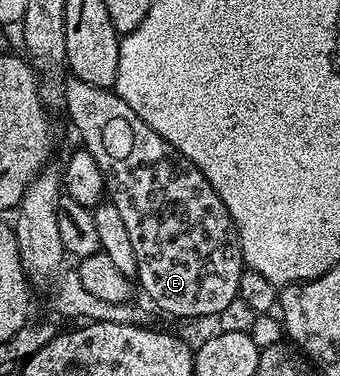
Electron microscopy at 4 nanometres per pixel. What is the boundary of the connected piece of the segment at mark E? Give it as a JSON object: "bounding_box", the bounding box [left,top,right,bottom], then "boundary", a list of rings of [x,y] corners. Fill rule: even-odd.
{"bounding_box":[62,76,246,318],"boundary":[[[68,76],[62,82],[63,98],[64,106],[68,109],[68,118],[76,125],[76,130],[80,133],[81,140],[84,141],[81,142],[83,149],[88,150],[90,156],[94,156],[94,160],[98,160],[98,168],[102,168],[107,197],[114,204],[114,208],[118,208],[122,221],[126,223],[126,232],[130,236],[130,248],[134,248],[134,256],[136,257],[135,277],[140,278],[140,286],[144,289],[145,296],[149,298],[147,301],[153,307],[156,305],[162,313],[173,314],[176,318],[208,318],[211,314],[222,313],[232,301],[235,303],[240,293],[242,272],[246,269],[244,253],[240,247],[240,233],[235,228],[234,220],[231,219],[226,204],[222,204],[218,192],[214,192],[210,180],[206,180],[206,176],[202,176],[202,172],[197,166],[184,161],[168,141],[162,136],[158,136],[158,132],[151,130],[146,124],[146,120],[142,120],[138,116],[138,112],[134,112],[134,108],[130,108],[130,104],[126,104],[126,100],[122,100],[116,95],[115,89],[91,86],[82,80]]]}

